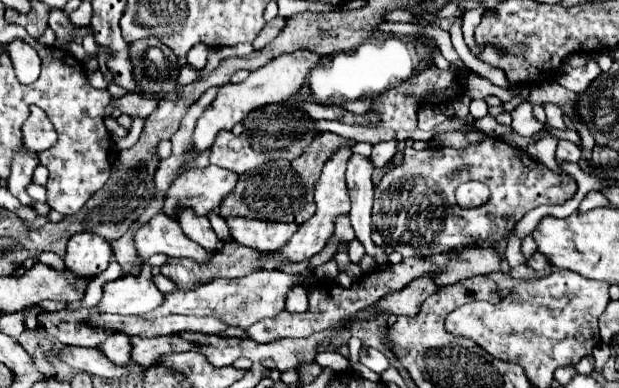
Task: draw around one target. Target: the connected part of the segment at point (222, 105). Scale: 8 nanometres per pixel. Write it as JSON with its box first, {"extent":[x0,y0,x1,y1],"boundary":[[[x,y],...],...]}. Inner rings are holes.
{"extent":[193,49,321,147],"boundary":[[[297,49],[293,53],[285,53],[279,55],[277,59],[269,61],[265,67],[253,71],[243,83],[227,83],[219,89],[213,105],[199,117],[195,133],[193,133],[193,141],[195,147],[211,147],[213,139],[217,135],[217,131],[221,129],[231,129],[235,123],[239,123],[251,109],[255,107],[263,107],[269,103],[277,103],[277,101],[287,101],[291,99],[295,93],[299,93],[309,77],[309,71],[315,69],[321,63],[321,55],[315,51],[307,51],[307,49]]]}

